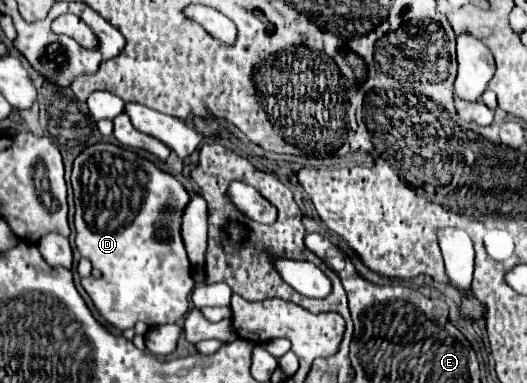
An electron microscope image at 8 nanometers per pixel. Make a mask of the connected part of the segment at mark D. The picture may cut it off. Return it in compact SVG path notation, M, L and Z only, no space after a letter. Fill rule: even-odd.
M95 143L77 155L71 185L75 193L77 249L101 271L101 279L92 275L84 277L81 285L99 315L119 331L133 329L139 321L153 327L177 323L185 317L193 289L191 267L201 269L205 263L205 199L193 195L189 201L187 191L175 177L163 173L151 161L111 143ZM92 279L97 279L97 285L90 285Z

